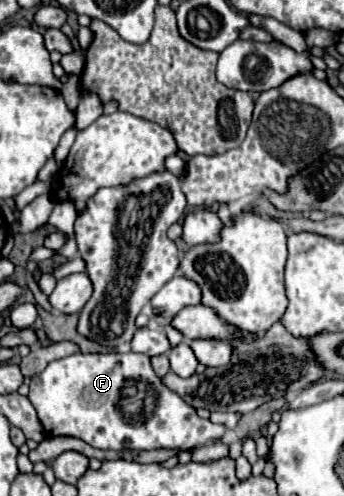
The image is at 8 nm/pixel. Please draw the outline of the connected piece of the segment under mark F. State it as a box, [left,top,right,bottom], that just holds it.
[27,351,225,449]

